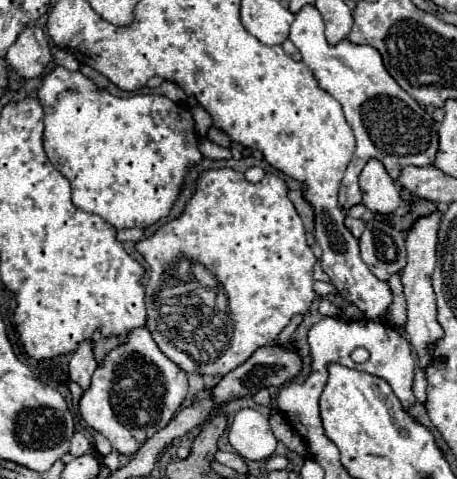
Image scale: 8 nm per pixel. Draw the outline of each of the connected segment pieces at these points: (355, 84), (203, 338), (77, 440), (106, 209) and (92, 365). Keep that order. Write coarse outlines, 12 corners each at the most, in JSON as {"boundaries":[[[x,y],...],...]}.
{"boundaries":[[[304,6],[290,40],[356,136],[340,184],[360,204],[358,176],[378,158],[430,166],[432,116],[386,72],[372,46],[330,46]],[[206,170],[136,242],[146,328],[224,376],[304,314],[286,182]],[[80,432],[70,440],[70,454],[82,456],[90,450],[88,440]],[[56,66],[44,150],[116,230],[170,214],[190,114]],[[92,338],[72,354],[70,378],[86,390],[98,368]]]}

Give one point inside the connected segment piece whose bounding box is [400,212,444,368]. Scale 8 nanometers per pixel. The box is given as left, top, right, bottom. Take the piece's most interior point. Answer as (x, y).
(422, 329)

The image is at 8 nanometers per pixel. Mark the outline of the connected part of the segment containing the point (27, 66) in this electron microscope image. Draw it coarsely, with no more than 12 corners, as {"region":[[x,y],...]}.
{"region":[[26,26],[6,54],[22,78],[36,78],[52,60],[38,26]]}

